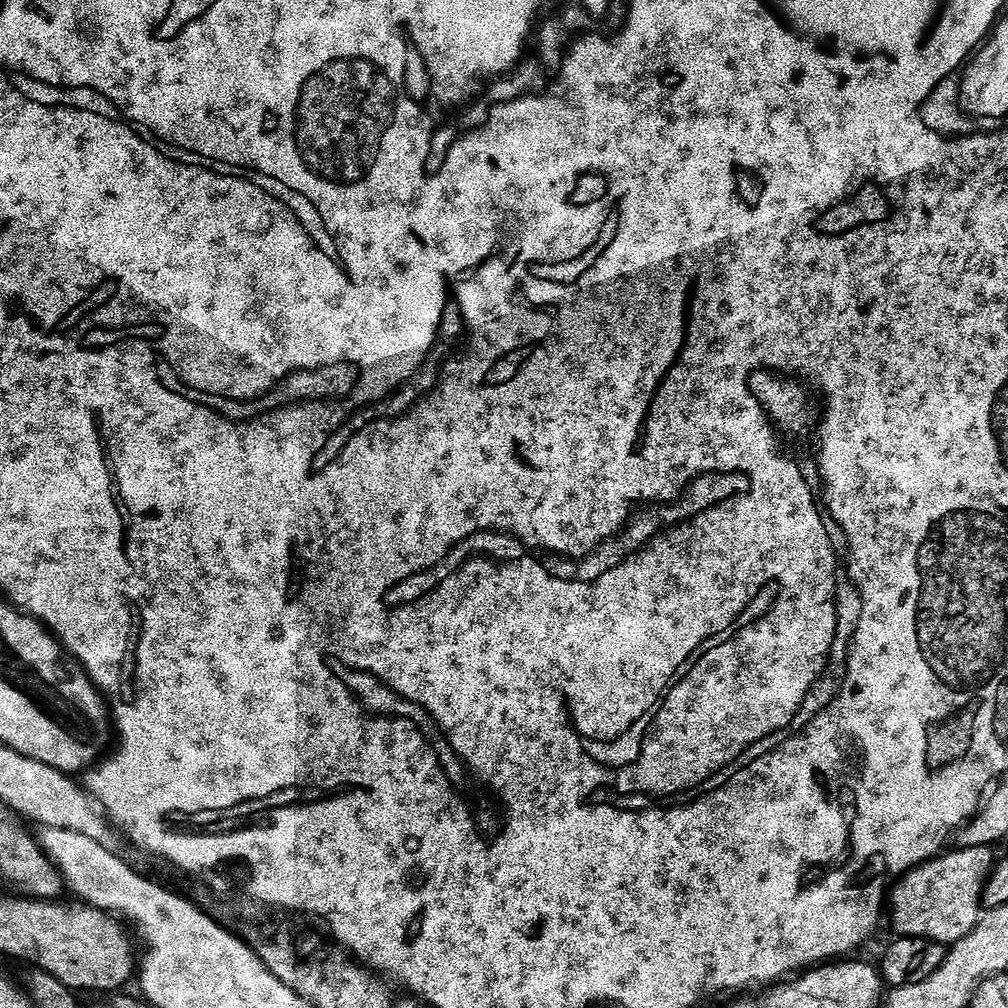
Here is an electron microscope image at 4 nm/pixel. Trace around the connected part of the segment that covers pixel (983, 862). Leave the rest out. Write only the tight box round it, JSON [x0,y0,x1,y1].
[890,846,998,946]

